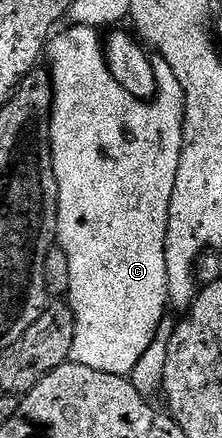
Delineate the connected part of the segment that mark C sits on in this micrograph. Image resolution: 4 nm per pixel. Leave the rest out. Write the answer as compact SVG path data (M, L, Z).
M72 24L65 32L57 31L46 45L46 64L50 69L52 80L52 110L48 121L48 143L52 145L52 169L58 182L58 214L56 215L56 236L58 247L66 254L69 262L70 280L66 295L67 303L72 305L74 314L74 346L70 357L71 363L90 366L90 370L102 370L106 374L131 377L134 366L138 366L138 358L146 354L150 342L154 342L154 334L162 322L169 307L168 275L166 274L166 230L170 218L170 198L174 194L174 182L178 178L178 162L182 154L184 141L184 91L174 78L174 70L170 70L166 58L156 54L151 57L156 79L156 95L151 100L135 100L114 78L108 69L103 47L96 44L97 29Z

